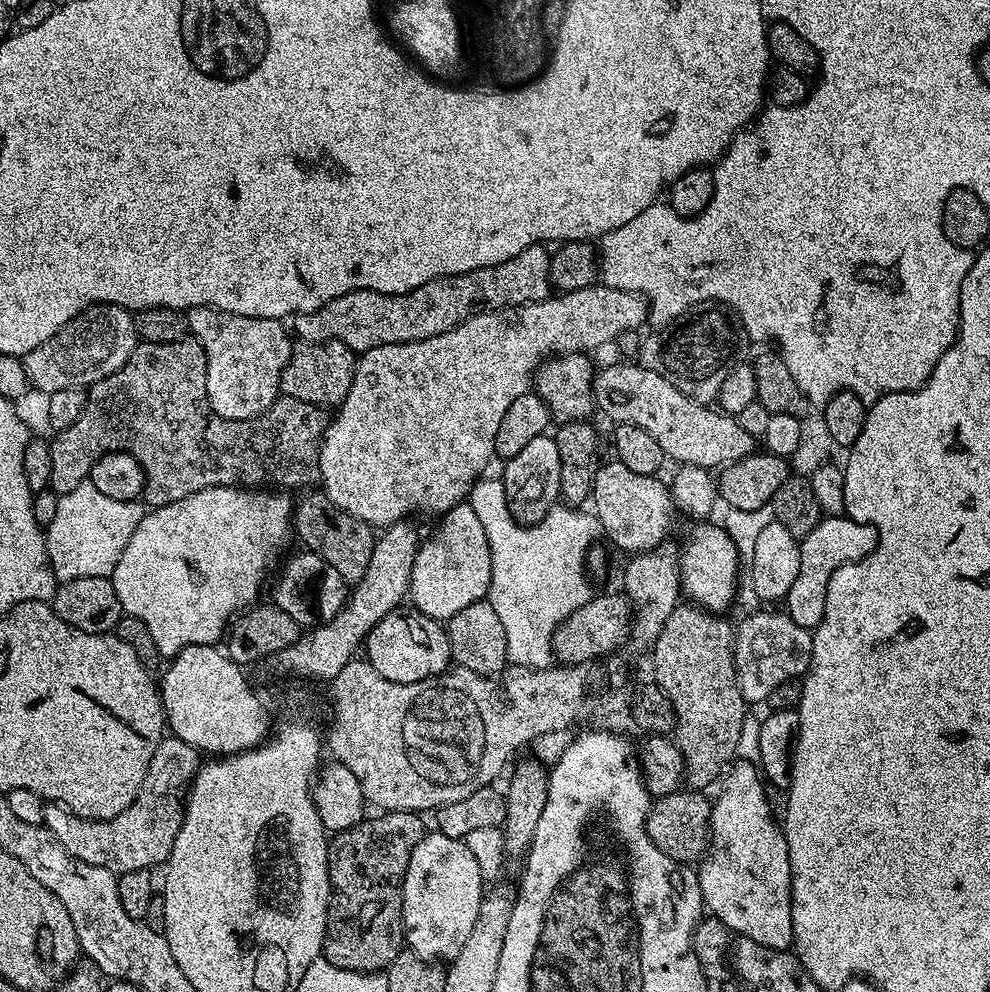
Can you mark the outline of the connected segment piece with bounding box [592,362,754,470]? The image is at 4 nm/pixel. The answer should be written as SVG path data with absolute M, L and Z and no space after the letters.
M617 362L609 368L600 368L592 379L592 394L595 407L604 411L613 422L629 424L646 430L658 442L669 461L677 460L677 465L693 464L699 468L709 470L719 469L721 466L733 464L735 460L742 460L753 455L754 438L748 434L736 421L735 415L721 414L715 407L699 404L690 399L678 386L674 386L665 376L654 374L654 370L644 367L639 362Z

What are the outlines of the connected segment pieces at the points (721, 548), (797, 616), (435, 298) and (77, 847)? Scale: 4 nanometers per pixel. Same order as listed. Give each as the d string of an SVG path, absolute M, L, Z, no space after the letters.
M700 522L688 536L679 553L680 587L691 603L708 612L724 614L736 596L736 583L740 580L742 561L740 552L734 546L730 534L719 523Z
M847 514L842 516L824 516L814 530L799 541L801 558L799 559L798 576L790 587L786 599L786 614L798 626L815 630L822 622L826 610L826 590L834 570L846 566L870 555L879 542L876 528L862 522L854 522Z
M531 244L522 250L522 254L514 254L514 258L498 262L498 266L486 266L457 276L443 276L401 296L387 296L371 292L369 288L357 288L350 294L342 294L342 298L326 302L326 306L318 310L295 317L290 328L297 337L301 336L301 341L326 344L337 340L357 354L369 352L383 344L405 344L418 342L422 338L434 338L434 334L442 334L483 312L547 300L550 295L549 255L545 245Z
M165 735L146 770L146 778L134 802L113 820L83 820L63 806L48 806L43 825L48 833L73 858L94 866L102 866L117 874L130 870L155 869L155 864L167 865L174 838L182 826L182 797L202 767L202 754L194 746L176 736Z

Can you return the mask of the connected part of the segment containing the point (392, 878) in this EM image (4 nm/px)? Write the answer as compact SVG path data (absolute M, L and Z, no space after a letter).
M384 812L376 814L371 818L365 818L353 828L347 828L345 832L337 832L328 841L328 873L330 874L330 886L332 887L332 903L328 905L328 917L326 918L326 934L324 935L323 959L334 962L334 966L342 966L346 970L355 972L366 972L369 974L380 974L387 969L389 964L405 947L404 943L404 919L402 918L402 889L404 889L404 875L406 866L410 862L410 854L416 843L426 835L424 828L425 817L418 812Z

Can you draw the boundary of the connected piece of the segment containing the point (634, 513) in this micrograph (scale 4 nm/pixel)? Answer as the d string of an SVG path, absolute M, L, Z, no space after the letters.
M616 458L610 460L609 464L601 463L596 470L590 497L590 504L596 507L594 515L603 535L608 535L622 551L627 554L651 552L669 539L672 519L678 516L669 485L656 476L634 474Z

